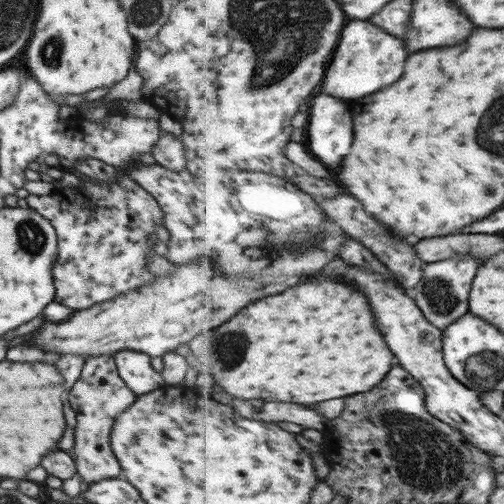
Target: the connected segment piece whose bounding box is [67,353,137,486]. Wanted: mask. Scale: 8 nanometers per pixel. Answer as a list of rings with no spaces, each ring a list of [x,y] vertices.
[[[112,353],[85,357],[77,382],[67,394],[77,420],[73,432],[73,454],[75,468],[83,478],[83,486],[100,480],[115,479],[115,476],[121,474],[119,463],[110,449],[111,427],[117,415],[135,400],[136,395],[119,378]]]

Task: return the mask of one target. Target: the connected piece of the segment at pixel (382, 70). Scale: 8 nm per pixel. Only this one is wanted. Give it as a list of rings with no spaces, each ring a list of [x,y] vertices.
[[[355,20],[355,22],[349,22],[345,26],[345,30],[342,32],[340,38],[341,44],[336,48],[335,55],[333,57],[333,64],[329,66],[329,76],[325,76],[325,84],[323,84],[323,90],[331,96],[342,98],[345,100],[355,100],[355,98],[363,98],[363,96],[369,96],[373,92],[379,92],[383,90],[385,86],[389,84],[395,84],[401,76],[403,76],[403,70],[405,70],[405,60],[409,58],[407,50],[405,50],[405,44],[403,40],[387,34],[383,28],[379,28],[376,24],[371,24],[371,21],[367,20]]]

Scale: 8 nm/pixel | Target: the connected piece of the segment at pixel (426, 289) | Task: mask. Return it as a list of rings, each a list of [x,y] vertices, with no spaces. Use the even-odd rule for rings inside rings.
[[[469,254],[451,258],[451,260],[440,260],[439,262],[429,263],[424,268],[423,276],[417,286],[410,290],[410,296],[420,305],[424,315],[428,317],[434,325],[441,330],[445,330],[457,318],[469,312],[469,292],[473,286],[473,280],[479,272],[481,260]],[[451,262],[451,266],[449,266]]]

